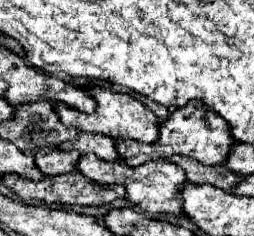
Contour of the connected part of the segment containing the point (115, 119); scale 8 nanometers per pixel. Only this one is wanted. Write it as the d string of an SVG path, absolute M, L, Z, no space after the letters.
M90 87L90 95L96 99L98 107L96 113L86 115L80 113L68 105L56 105L56 113L60 115L60 121L64 125L72 125L78 131L86 131L86 133L102 133L108 135L112 139L134 139L134 141L142 141L142 143L152 143L158 139L160 135L160 121L154 115L152 109L148 109L144 103L140 103L138 99L134 99L128 93L114 93L114 91L106 91L100 87Z

